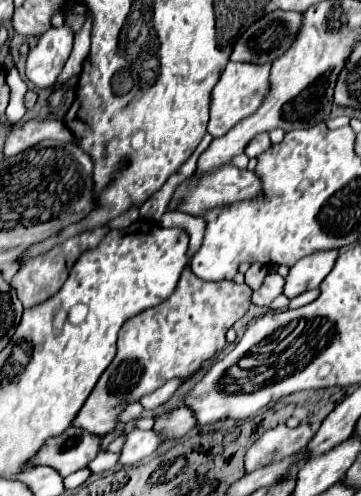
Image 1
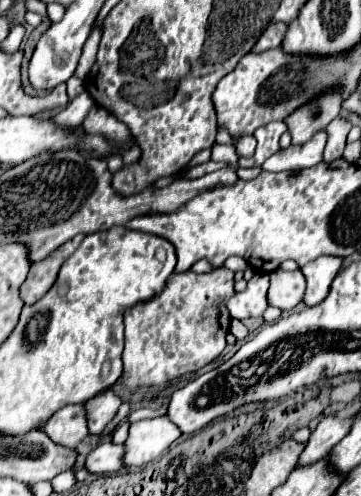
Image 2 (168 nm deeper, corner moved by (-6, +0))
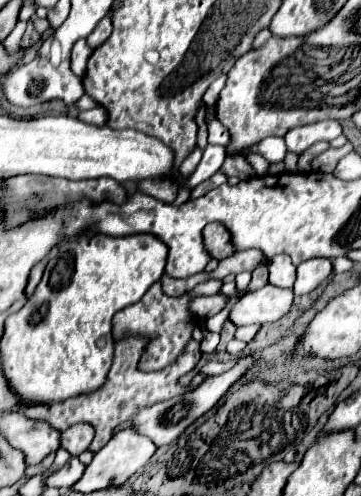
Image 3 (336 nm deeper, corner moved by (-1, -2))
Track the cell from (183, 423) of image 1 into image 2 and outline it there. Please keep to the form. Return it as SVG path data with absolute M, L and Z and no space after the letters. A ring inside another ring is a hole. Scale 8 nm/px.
M166 417L142 419L130 425L128 439L124 441L126 453L122 457L124 469L142 467L160 457L180 437L178 427Z

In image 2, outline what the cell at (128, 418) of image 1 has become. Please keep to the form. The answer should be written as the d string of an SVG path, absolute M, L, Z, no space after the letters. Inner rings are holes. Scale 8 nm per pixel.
M106 391L106 393L100 393L94 399L90 399L84 407L90 433L100 433L108 425L108 421L114 419L120 403L122 403L122 399L114 391Z

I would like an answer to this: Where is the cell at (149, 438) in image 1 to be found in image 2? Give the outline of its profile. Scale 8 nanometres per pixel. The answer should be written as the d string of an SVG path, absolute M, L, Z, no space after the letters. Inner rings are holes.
M114 443L100 445L88 453L84 461L84 469L90 475L118 473L122 467L122 455L124 455L124 445L114 445Z

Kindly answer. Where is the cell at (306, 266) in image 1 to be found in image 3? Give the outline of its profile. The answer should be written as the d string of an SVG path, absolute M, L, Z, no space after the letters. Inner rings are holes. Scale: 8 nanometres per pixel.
M267 283L265 287L247 293L231 311L229 319L235 325L251 325L251 323L271 323L279 321L289 313L293 305L293 289L283 289Z

